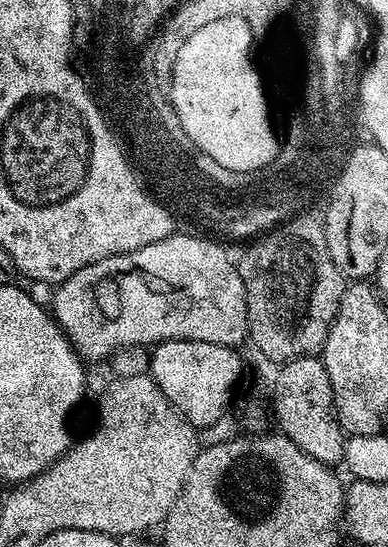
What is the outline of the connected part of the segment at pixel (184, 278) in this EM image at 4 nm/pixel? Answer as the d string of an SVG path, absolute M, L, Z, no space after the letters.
M175 232L164 240L156 240L156 244L148 244L139 250L133 250L127 254L117 254L111 258L100 260L96 264L88 264L88 268L80 268L68 280L64 280L57 287L54 294L54 310L52 306L52 316L58 322L58 329L63 330L68 339L74 346L74 351L79 358L87 363L98 362L109 359L114 351L125 346L144 346L153 348L160 342L168 340L200 340L208 344L220 344L221 346L241 347L241 342L247 341L250 329L248 328L248 312L246 311L246 293L244 292L244 280L240 280L237 261L231 256L227 247L221 241L213 242L210 238L197 238L194 232Z

